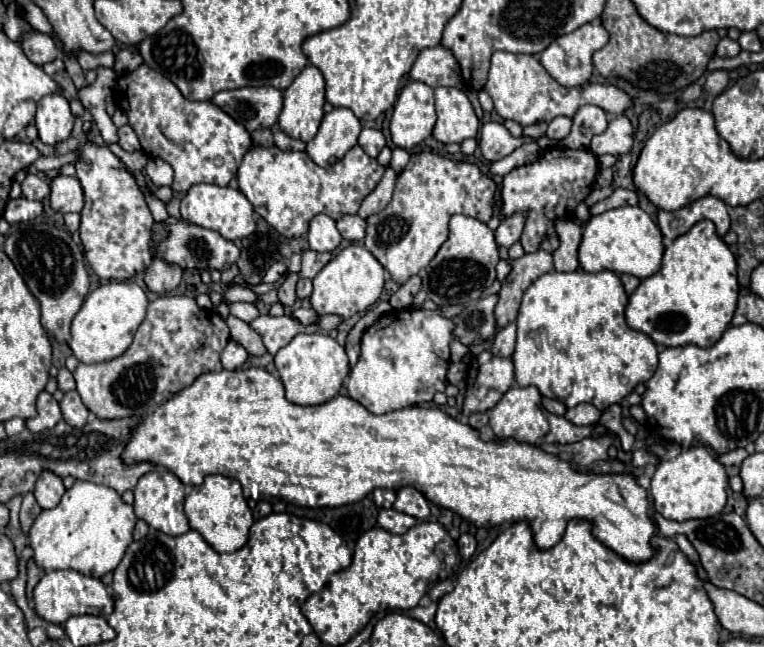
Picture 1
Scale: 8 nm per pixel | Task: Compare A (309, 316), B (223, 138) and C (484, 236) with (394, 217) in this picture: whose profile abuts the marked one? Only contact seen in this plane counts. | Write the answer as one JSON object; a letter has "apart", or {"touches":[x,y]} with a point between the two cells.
{"A":"apart","B":"apart","C":{"touches":[448,234]}}

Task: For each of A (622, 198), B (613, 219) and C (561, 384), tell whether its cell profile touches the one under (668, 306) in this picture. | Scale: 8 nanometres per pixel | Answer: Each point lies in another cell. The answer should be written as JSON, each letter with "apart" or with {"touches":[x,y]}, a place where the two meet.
{"A":"apart","B":{"touches":[658,269]},"C":{"touches":[636,329]}}

